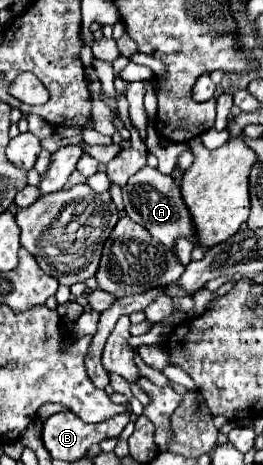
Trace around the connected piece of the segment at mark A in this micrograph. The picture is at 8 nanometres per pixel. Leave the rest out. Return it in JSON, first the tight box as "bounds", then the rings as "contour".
{"bounds":[123,166,193,246],"contour":[[[143,166],[137,174],[133,174],[133,178],[129,178],[129,182],[123,186],[123,206],[125,214],[133,222],[145,226],[151,232],[151,236],[165,246],[175,246],[177,236],[193,240],[193,224],[189,220],[191,214],[185,202],[181,200],[179,184],[175,182],[175,178],[161,174],[157,168]]]}

